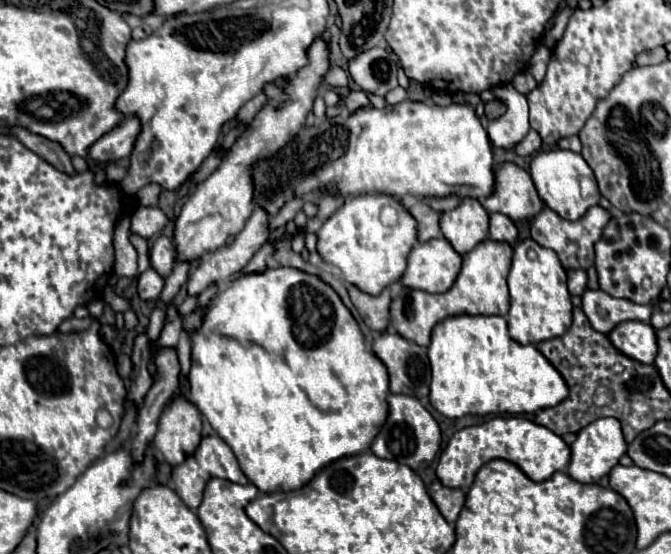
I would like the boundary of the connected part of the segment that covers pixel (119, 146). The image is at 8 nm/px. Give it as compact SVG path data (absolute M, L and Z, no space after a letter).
M123 117L111 131L107 131L89 147L89 159L107 163L113 159L129 157L137 133L139 133L137 117Z

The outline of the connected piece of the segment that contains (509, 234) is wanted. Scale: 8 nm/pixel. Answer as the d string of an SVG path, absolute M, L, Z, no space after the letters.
M491 213L489 215L489 239L513 243L517 239L517 229L513 221L503 213Z

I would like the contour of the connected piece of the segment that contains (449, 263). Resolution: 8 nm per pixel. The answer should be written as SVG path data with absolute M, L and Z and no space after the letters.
M439 237L415 245L407 261L407 269L399 279L403 287L427 293L445 293L451 289L459 273L461 255L455 253L447 239Z

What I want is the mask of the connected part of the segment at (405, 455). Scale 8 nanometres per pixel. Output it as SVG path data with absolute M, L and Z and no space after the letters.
M387 395L389 405L389 417L379 431L379 435L371 443L371 451L377 457L397 461L401 465L407 465L411 469L419 469L421 465L427 465L433 461L433 457L439 451L441 443L441 431L437 421L431 417L431 413L421 405L421 401L413 395Z

